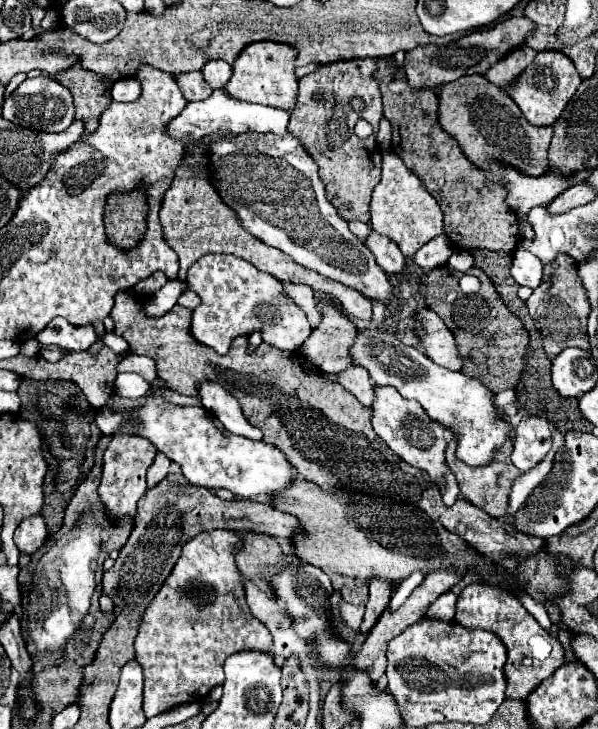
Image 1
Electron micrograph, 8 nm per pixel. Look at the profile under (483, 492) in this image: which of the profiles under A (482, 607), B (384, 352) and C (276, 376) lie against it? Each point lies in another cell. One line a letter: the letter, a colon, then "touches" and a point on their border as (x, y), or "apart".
A: apart
B: touches (485, 463)
C: touches (482, 508)

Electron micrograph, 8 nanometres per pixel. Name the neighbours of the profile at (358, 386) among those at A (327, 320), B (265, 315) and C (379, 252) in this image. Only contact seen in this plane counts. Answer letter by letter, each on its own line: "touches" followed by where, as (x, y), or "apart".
A: touches (345, 369)
B: apart
C: apart

